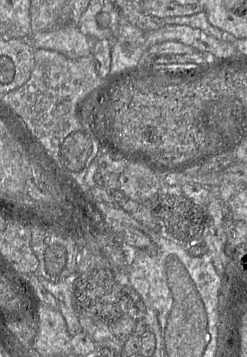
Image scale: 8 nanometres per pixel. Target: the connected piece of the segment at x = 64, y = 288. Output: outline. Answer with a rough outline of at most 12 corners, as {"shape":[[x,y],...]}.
{"shape":[[76,275],[41,285],[56,298],[70,336],[82,331],[75,308]]}

